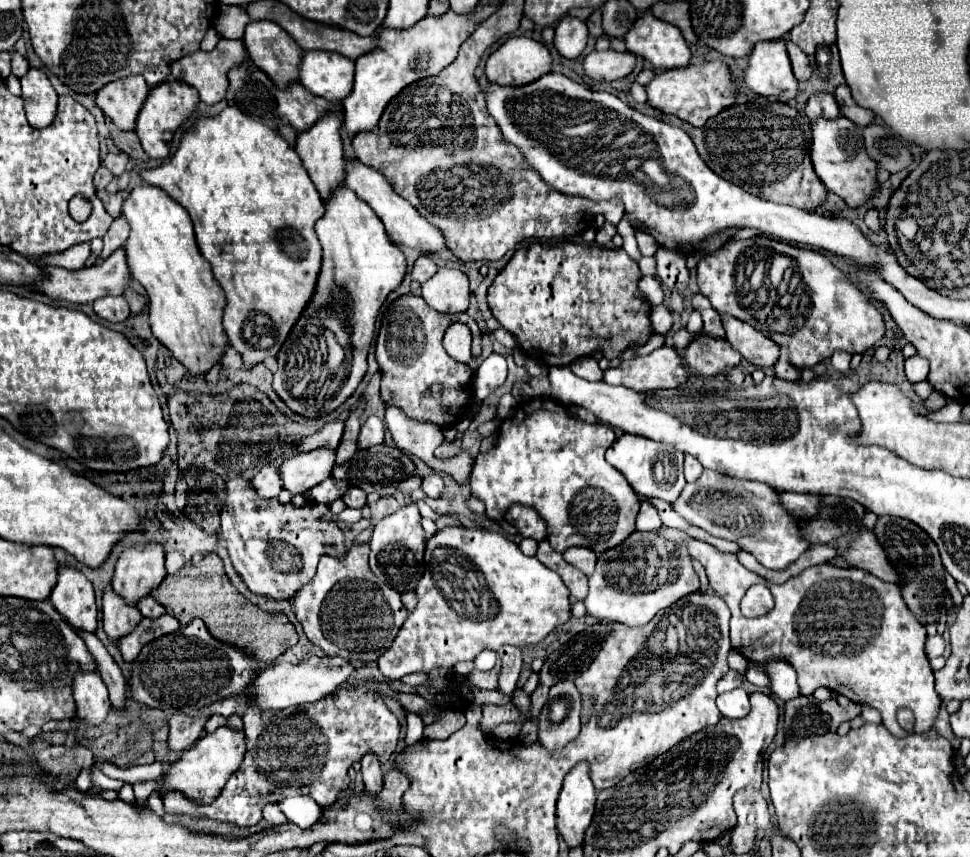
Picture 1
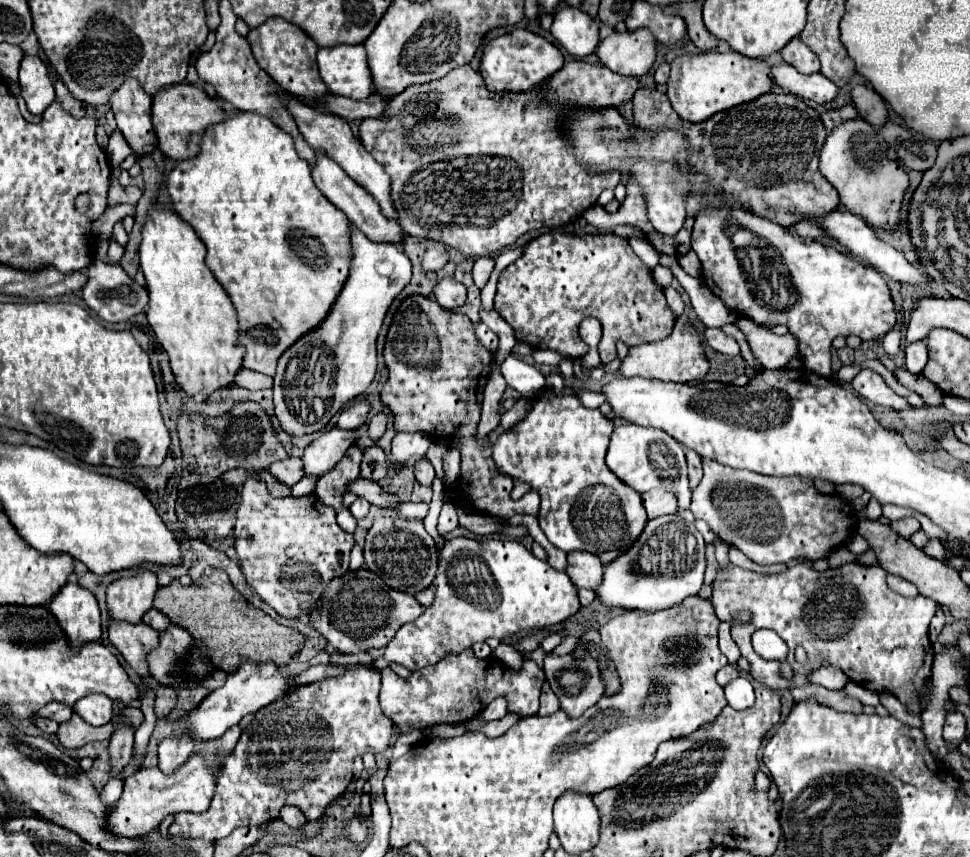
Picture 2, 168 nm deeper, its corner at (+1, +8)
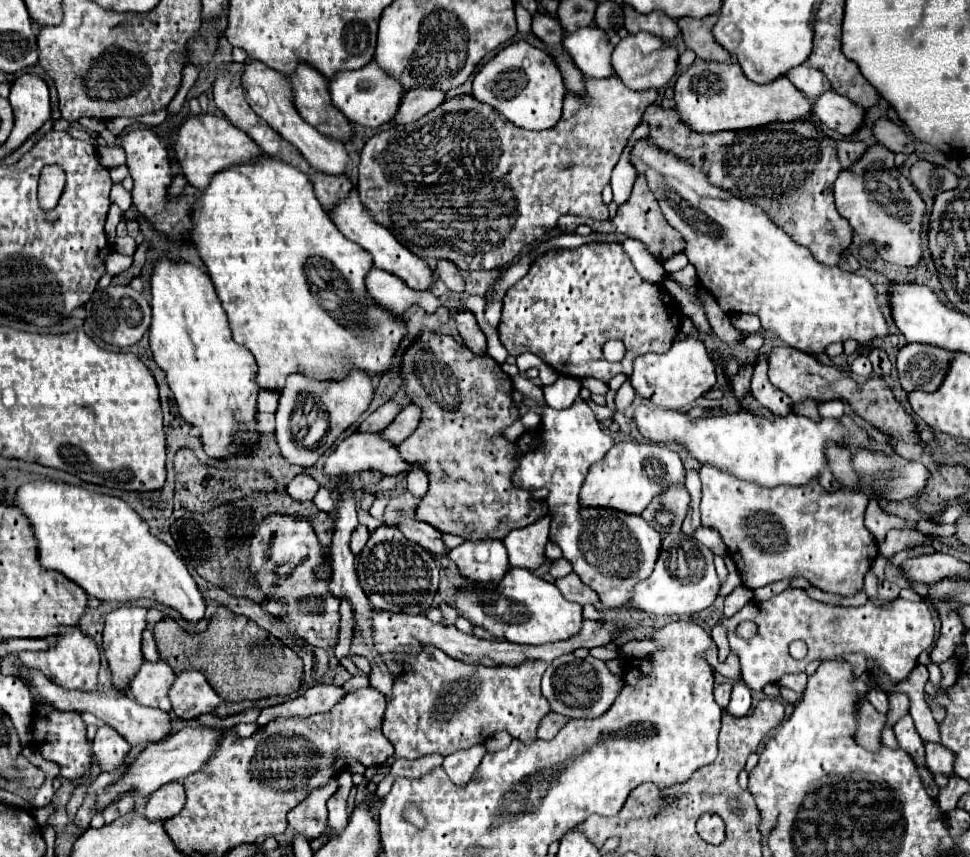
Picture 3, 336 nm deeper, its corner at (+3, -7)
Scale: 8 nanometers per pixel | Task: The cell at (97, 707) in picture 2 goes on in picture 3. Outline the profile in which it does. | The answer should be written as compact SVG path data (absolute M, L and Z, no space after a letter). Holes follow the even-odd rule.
M100 725L92 743L92 751L102 771L114 771L126 761L130 743L126 743L126 739L122 739L122 735L118 735L118 731L114 731L110 725Z

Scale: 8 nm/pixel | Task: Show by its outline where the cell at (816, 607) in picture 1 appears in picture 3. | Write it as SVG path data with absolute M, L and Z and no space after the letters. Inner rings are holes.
M788 587L780 595L762 603L750 601L732 617L720 615L716 623L726 629L730 651L740 659L742 681L756 693L760 693L768 683L778 683L782 675L802 673L810 661L840 661L842 655L848 653L862 653L866 659L872 659L892 683L900 683L908 679L918 665L918 655L932 647L936 633L930 607L924 601L906 601L898 597L884 607L878 607L872 601L860 607L836 607L814 601L804 589L796 587ZM740 621L754 621L758 625L754 639L742 641L734 635ZM796 639L802 639L808 645L808 655L802 661L788 655L788 645Z

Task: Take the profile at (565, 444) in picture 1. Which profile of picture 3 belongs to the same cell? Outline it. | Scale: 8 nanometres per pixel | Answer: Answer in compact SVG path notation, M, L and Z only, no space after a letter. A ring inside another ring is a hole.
M518 374L512 377L512 383L524 397L542 403L540 445L522 455L518 469L512 475L512 483L524 491L548 489L546 505L548 505L548 513L552 519L550 521L550 541L562 549L562 555L572 563L574 573L578 573L578 577L600 595L600 601L604 607L620 607L632 597L630 589L634 587L634 583L638 583L640 579L646 579L650 575L650 571L654 569L662 537L640 515L628 515L628 513L608 509L608 507L582 507L580 505L580 489L582 489L582 483L586 481L590 467L594 463L598 463L598 459L602 459L614 445L612 435L602 431L602 427L596 421L588 403L578 397L568 409L556 411L556 409L544 405L541 388L526 377Z

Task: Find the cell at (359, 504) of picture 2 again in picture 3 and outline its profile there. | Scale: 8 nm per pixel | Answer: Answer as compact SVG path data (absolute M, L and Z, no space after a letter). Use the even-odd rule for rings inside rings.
M358 525L356 529L354 529L354 535L352 535L352 541L350 541L350 549L352 549L352 553L354 555L358 555L360 551L362 551L362 547L366 545L366 539L370 537L370 533L368 533L368 527L364 527L364 525Z

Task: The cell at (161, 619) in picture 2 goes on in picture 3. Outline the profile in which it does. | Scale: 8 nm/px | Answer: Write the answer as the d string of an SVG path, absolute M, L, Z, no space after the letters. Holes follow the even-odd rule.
M146 629L142 635L142 653L144 653L144 659L148 659L148 661L156 661L160 657L156 643L154 643L154 635L150 629Z

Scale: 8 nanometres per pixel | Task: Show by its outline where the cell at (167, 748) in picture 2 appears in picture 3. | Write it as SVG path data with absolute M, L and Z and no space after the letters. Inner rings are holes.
M166 783L150 795L150 801L146 805L146 817L148 819L170 819L180 813L184 807L184 787L182 783Z

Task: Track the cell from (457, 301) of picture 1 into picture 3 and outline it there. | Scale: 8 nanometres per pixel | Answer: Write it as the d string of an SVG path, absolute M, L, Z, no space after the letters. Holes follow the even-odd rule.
M458 311L456 317L454 317L454 321L458 325L460 335L466 341L466 347L470 347L476 355L482 355L486 351L486 337L480 331L474 315L470 311Z

